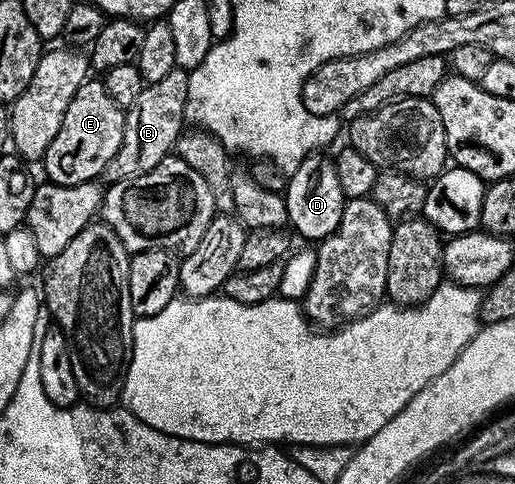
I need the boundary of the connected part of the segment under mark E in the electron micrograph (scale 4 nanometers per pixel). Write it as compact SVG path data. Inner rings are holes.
M88 79L81 87L77 87L77 95L73 95L73 100L61 119L61 131L53 135L53 143L49 143L49 151L45 151L45 155L41 158L41 166L43 165L44 171L47 172L48 182L56 185L80 185L86 181L96 180L106 169L109 159L113 159L113 155L117 155L121 147L127 118L125 109L114 102L102 80L95 80L97 81Z

